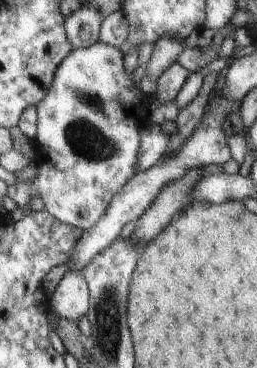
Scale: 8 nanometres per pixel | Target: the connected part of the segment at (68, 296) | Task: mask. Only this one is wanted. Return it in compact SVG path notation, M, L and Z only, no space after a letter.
M69 269L50 295L50 310L60 318L77 321L90 307L90 290L82 270Z

